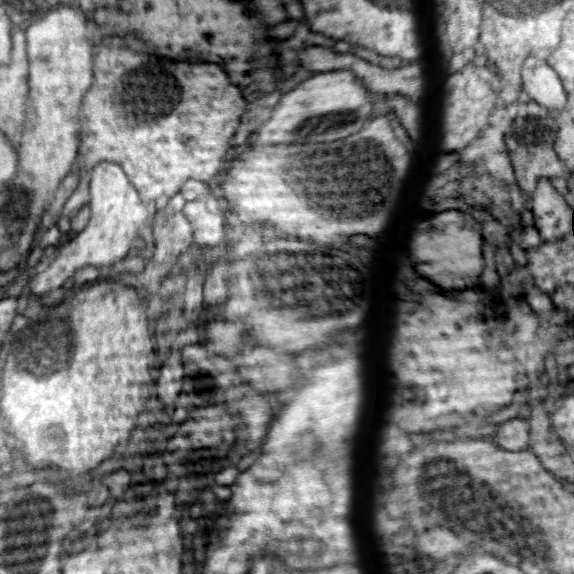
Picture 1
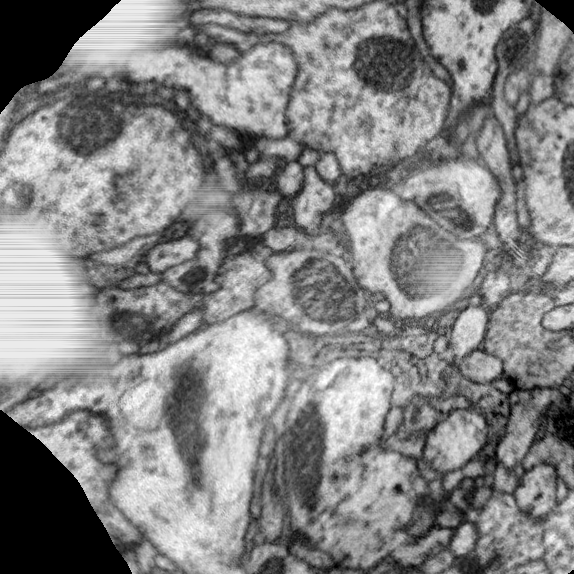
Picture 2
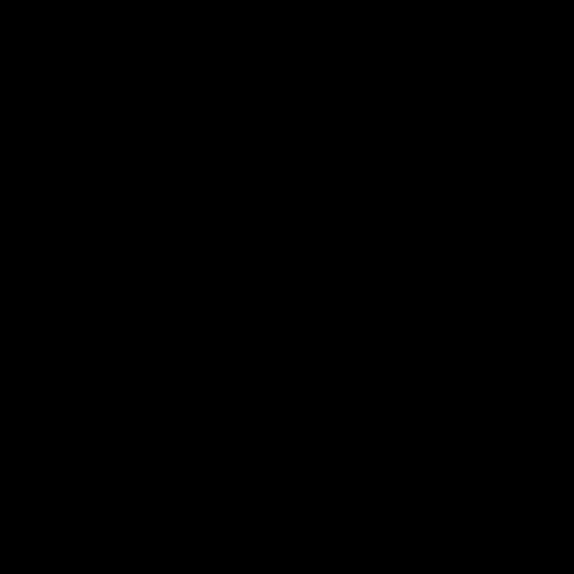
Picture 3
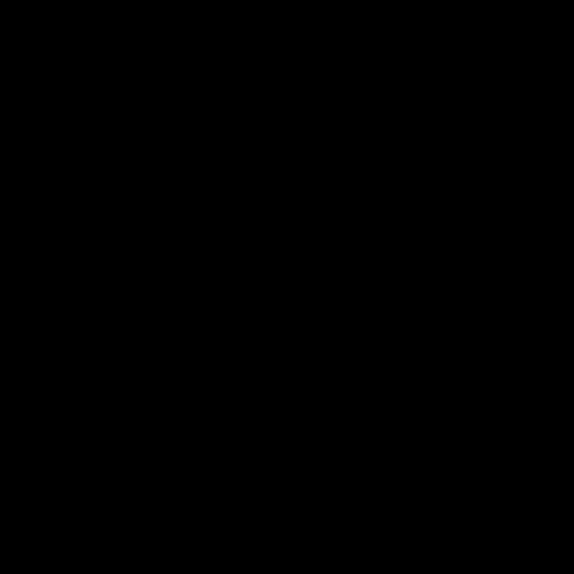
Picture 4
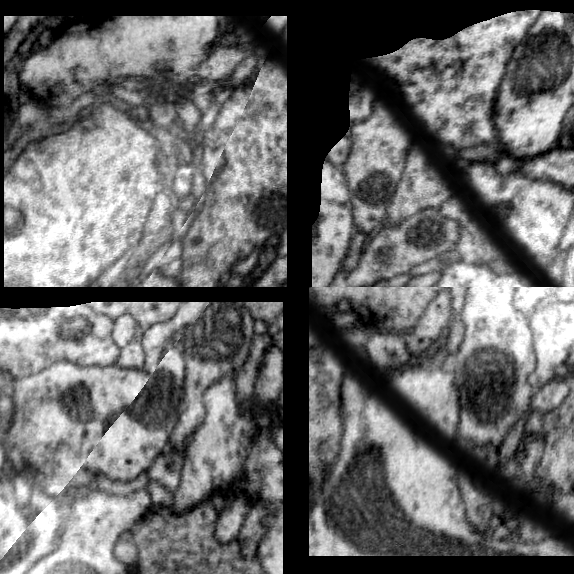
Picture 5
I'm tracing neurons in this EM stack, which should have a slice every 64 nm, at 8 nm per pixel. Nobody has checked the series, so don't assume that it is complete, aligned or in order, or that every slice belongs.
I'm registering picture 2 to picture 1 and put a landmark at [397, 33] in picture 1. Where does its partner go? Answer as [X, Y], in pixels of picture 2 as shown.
[551, 206]

